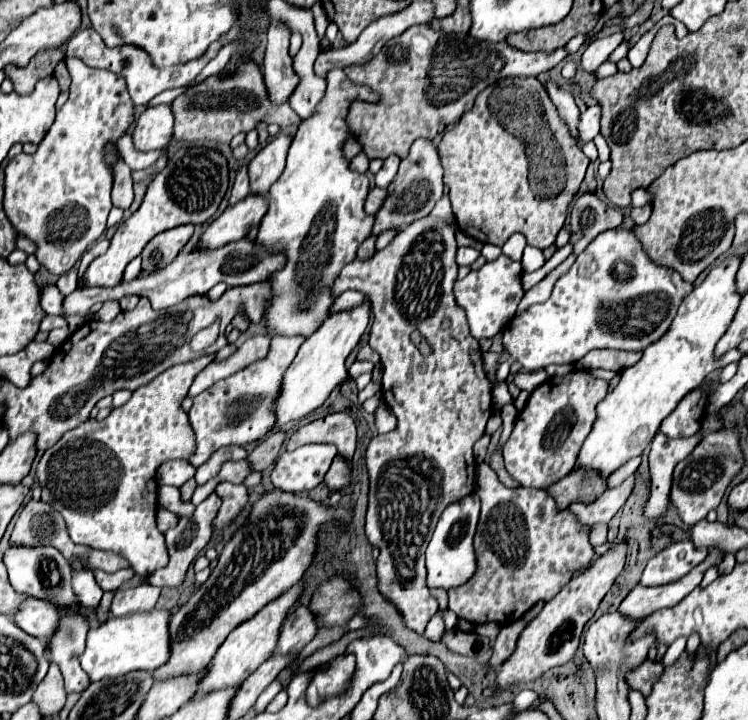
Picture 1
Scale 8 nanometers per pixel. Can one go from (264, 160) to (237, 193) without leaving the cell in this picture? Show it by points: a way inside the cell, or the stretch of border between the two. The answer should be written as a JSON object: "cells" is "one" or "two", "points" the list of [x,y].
{"cells":"two","points":[[247,163],[250,194]]}

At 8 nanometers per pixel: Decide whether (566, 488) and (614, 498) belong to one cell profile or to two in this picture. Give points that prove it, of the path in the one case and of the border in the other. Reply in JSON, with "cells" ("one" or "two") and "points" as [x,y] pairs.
{"cells":"two","points":[[567,508],[570,504],[573,504],[574,502],[581,502],[584,504],[594,503],[607,489]]}

